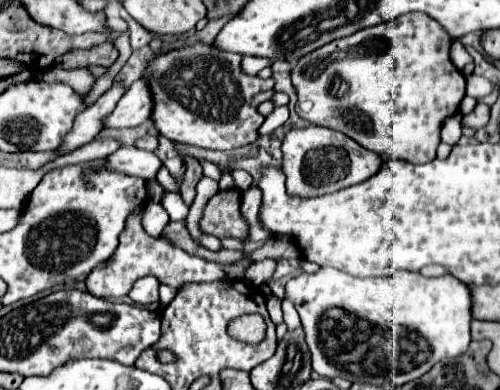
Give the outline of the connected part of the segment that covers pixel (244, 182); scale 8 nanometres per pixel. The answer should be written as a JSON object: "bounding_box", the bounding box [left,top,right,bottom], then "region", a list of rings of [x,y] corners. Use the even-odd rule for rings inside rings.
{"bounding_box":[230,169,252,191],"region":[[[234,169],[230,175],[234,177],[238,189],[244,189],[244,191],[246,191],[246,189],[250,187],[250,183],[252,183],[252,175],[246,173],[246,171],[242,171],[242,169]]]}

